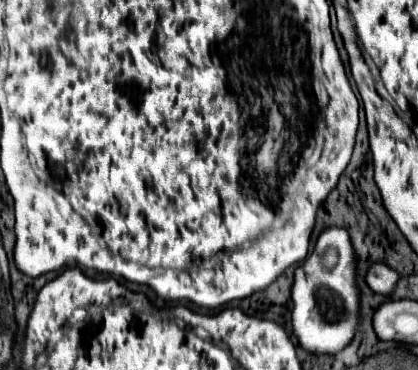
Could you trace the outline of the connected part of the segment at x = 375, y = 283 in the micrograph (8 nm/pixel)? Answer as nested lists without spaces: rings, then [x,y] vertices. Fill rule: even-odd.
[[[372,263],[368,267],[368,273],[366,273],[366,283],[368,287],[378,293],[378,295],[390,295],[396,287],[396,281],[398,281],[398,273],[394,269],[390,269],[388,265],[384,263]]]

